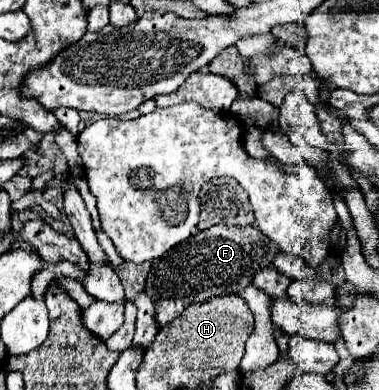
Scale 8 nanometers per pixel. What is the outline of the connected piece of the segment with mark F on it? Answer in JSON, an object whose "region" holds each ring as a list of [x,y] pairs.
{"region":[[[212,225],[210,229],[190,235],[186,241],[172,247],[166,255],[152,261],[146,275],[144,291],[154,303],[156,325],[162,327],[174,321],[188,305],[202,303],[214,295],[238,293],[252,283],[252,277],[272,265],[274,255],[280,251],[258,227],[226,227]]]}

